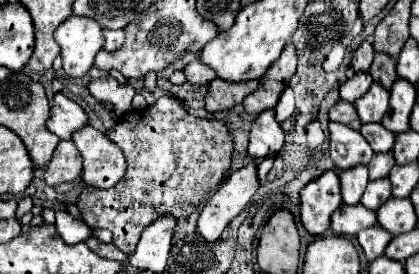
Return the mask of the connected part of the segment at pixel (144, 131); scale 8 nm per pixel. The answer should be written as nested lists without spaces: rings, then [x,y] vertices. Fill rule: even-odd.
[[[161,96],[153,106],[131,110],[105,132],[125,154],[127,174],[109,190],[83,188],[75,202],[83,220],[95,228],[113,232],[113,244],[131,256],[137,240],[155,216],[171,214],[187,218],[201,210],[203,202],[213,194],[231,172],[235,142],[227,124],[191,116],[175,96]]]

